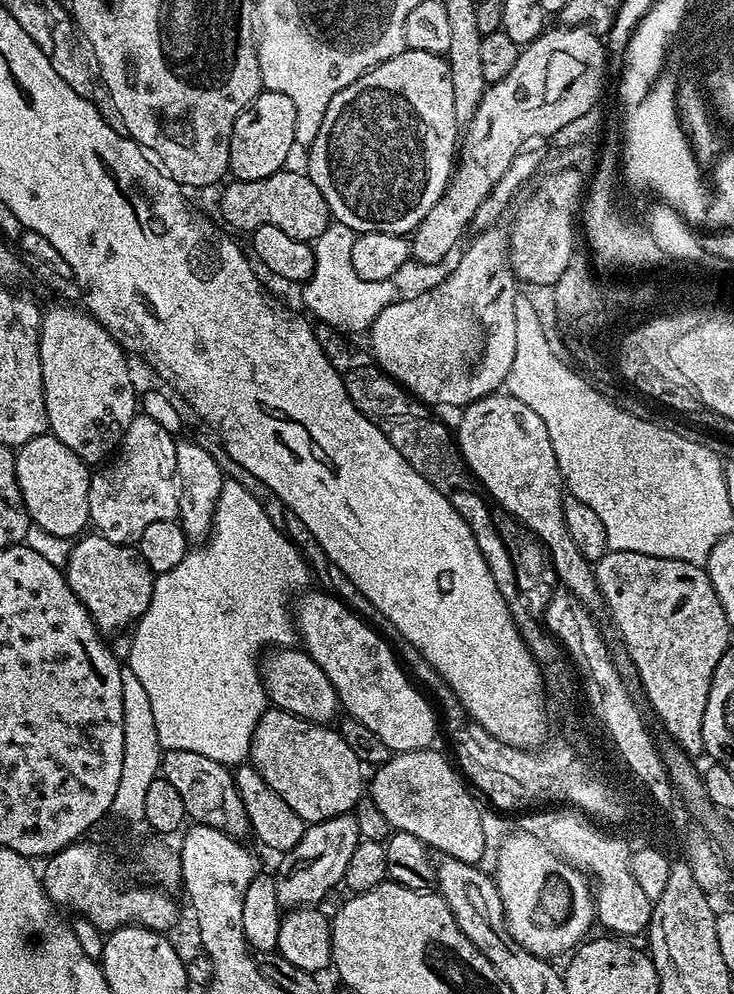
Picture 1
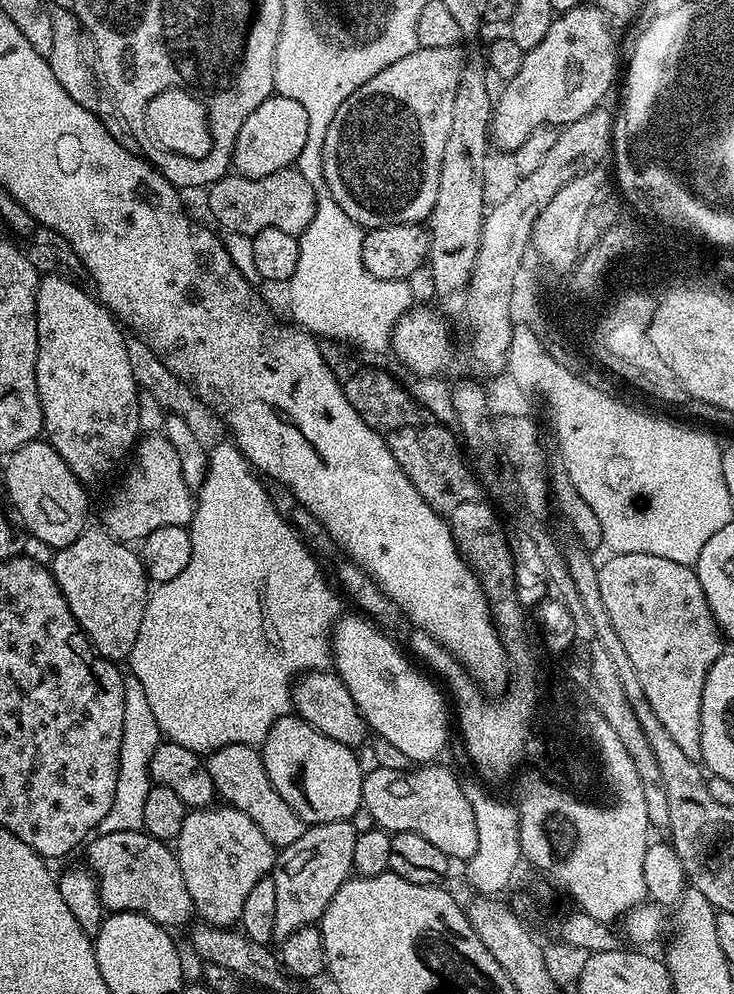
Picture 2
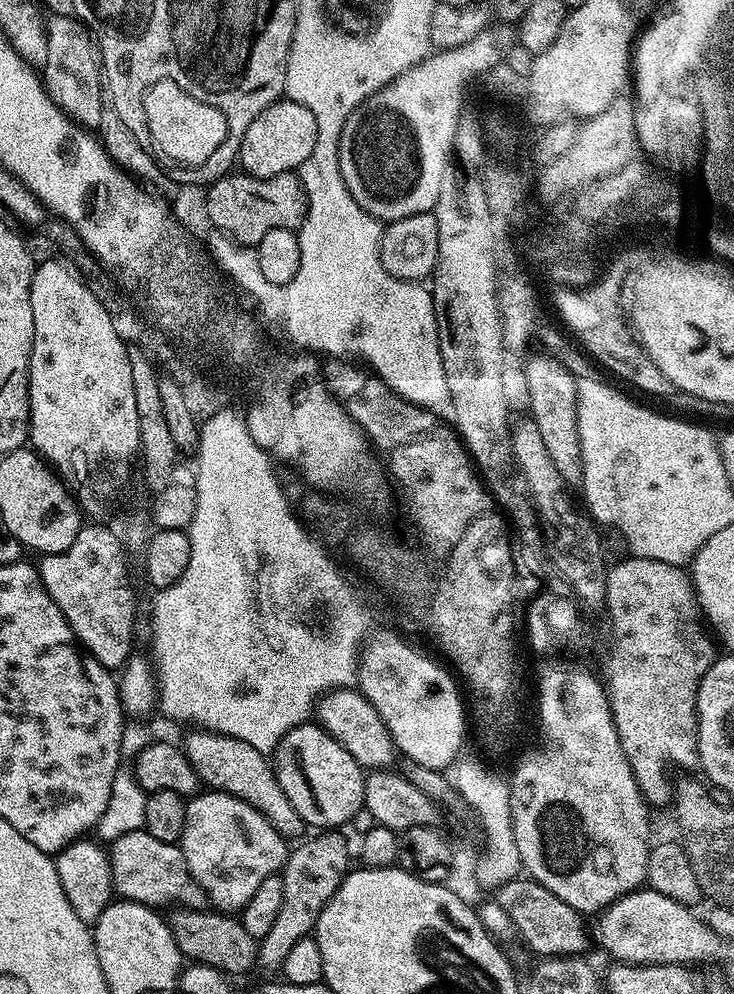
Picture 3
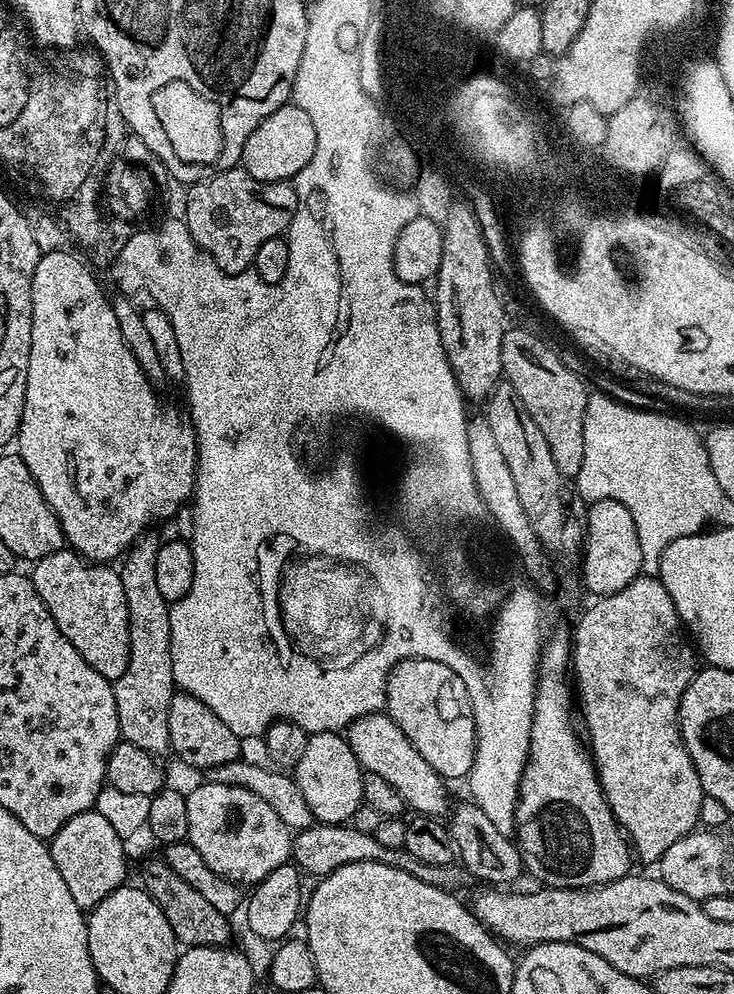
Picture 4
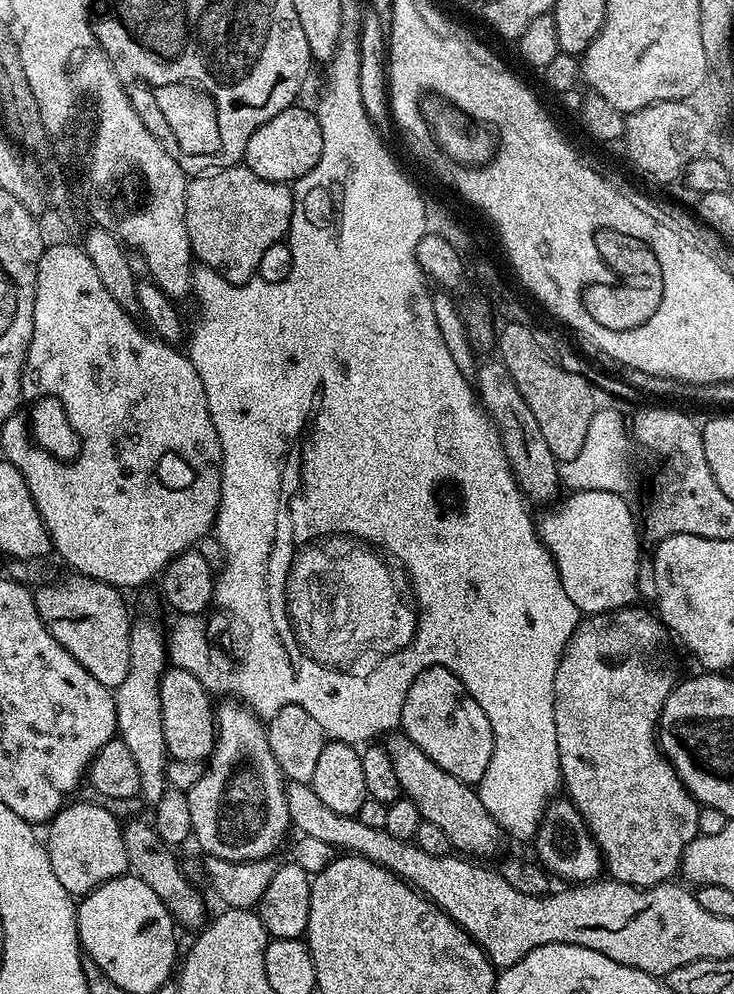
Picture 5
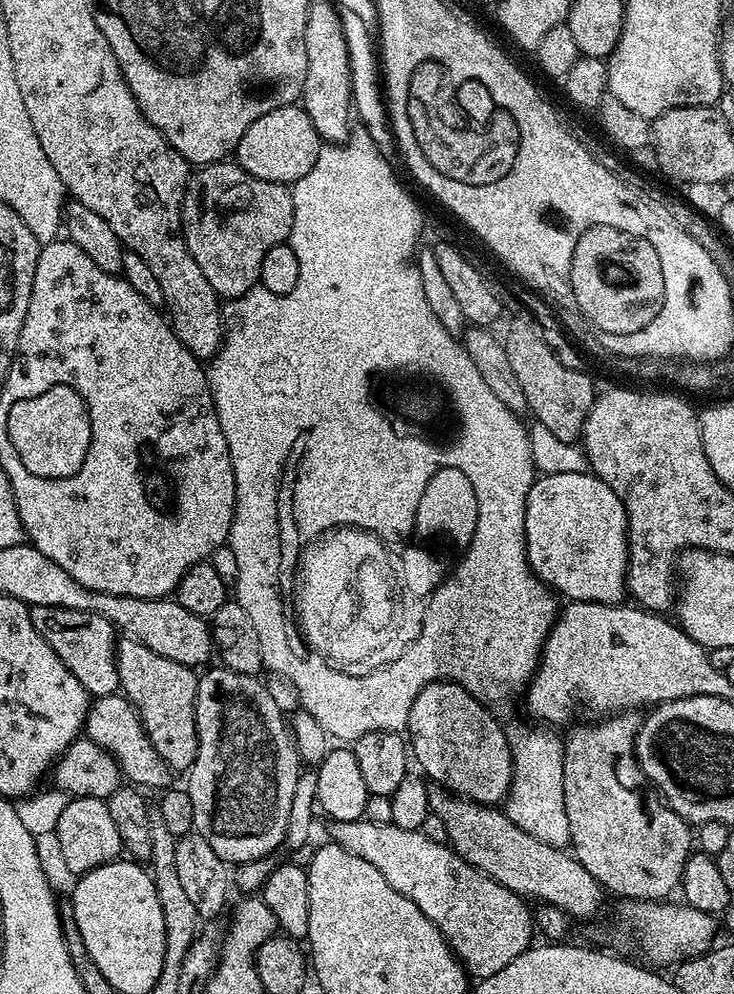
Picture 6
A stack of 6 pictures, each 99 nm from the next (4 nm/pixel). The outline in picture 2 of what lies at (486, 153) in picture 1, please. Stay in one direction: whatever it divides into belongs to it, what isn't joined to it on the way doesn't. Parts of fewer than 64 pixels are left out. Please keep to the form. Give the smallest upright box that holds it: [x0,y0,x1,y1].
[490,6,618,153]

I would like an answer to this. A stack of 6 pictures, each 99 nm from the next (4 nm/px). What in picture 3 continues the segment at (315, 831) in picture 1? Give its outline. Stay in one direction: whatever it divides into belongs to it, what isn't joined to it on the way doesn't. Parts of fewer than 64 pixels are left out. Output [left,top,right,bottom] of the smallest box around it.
[255,830,350,972]

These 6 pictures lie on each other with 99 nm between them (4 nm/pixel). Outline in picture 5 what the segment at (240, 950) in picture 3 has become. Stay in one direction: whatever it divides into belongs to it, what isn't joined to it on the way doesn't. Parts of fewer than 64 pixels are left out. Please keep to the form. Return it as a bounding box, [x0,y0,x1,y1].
[123,818,210,929]

